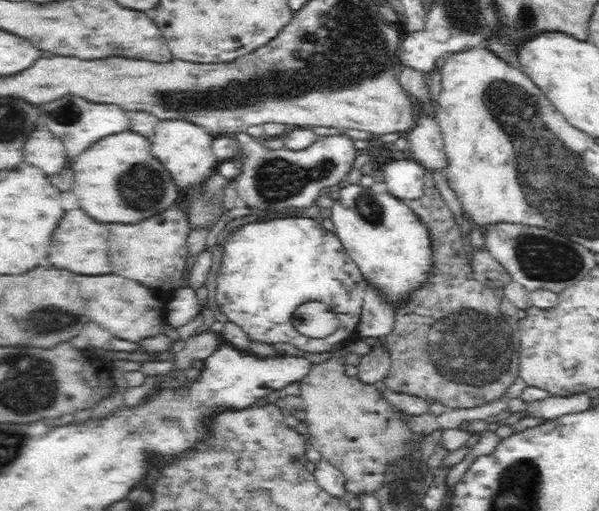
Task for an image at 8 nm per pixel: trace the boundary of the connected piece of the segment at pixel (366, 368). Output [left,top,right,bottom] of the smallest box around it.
[357,343,393,384]

